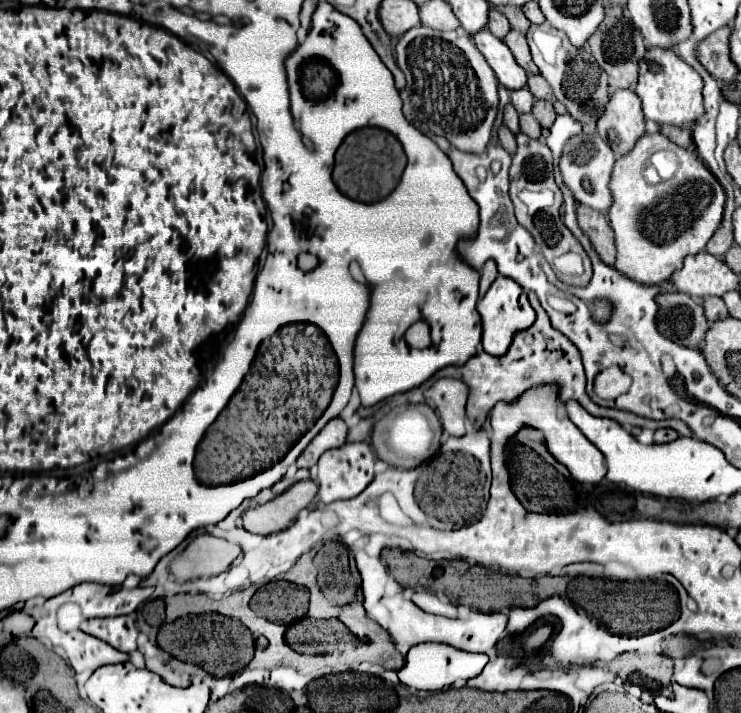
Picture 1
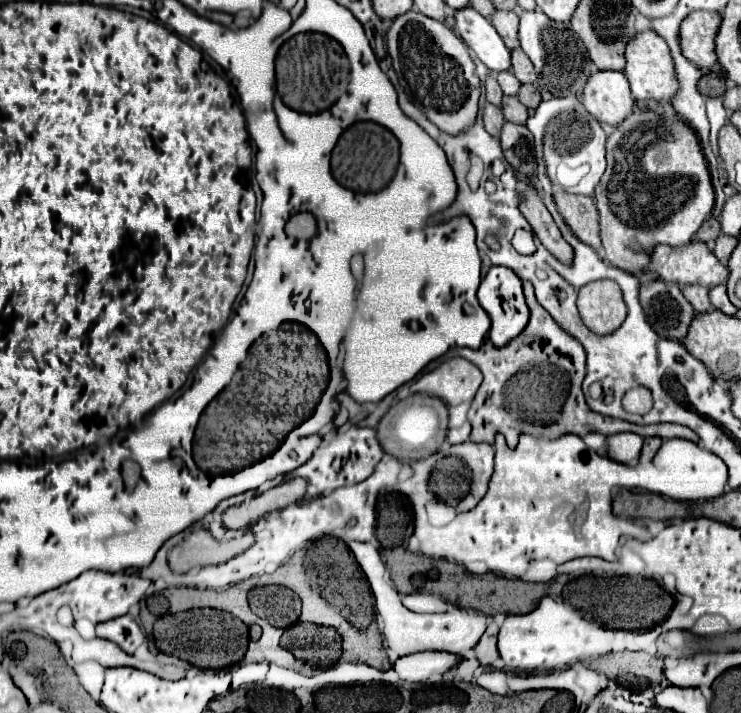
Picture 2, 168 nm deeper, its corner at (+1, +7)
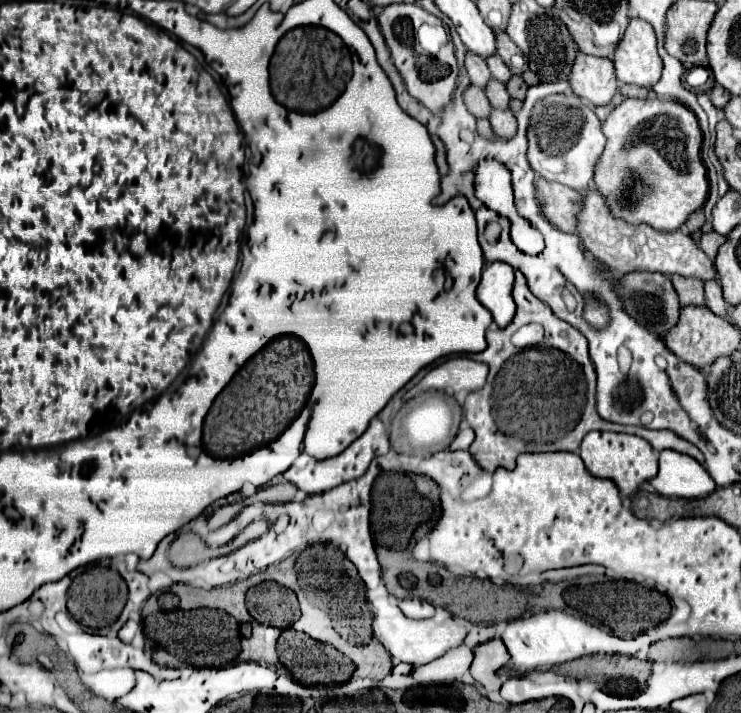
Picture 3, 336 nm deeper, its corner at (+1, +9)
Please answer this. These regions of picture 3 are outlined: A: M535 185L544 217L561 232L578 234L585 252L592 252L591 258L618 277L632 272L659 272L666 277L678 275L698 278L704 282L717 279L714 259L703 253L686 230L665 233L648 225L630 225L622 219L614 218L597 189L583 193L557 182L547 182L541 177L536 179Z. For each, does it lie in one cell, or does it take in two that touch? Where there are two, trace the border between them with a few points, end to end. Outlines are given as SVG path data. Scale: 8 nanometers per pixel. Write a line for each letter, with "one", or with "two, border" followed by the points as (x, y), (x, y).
A: two, border (586, 193), (581, 211), (577, 215), (577, 233)

